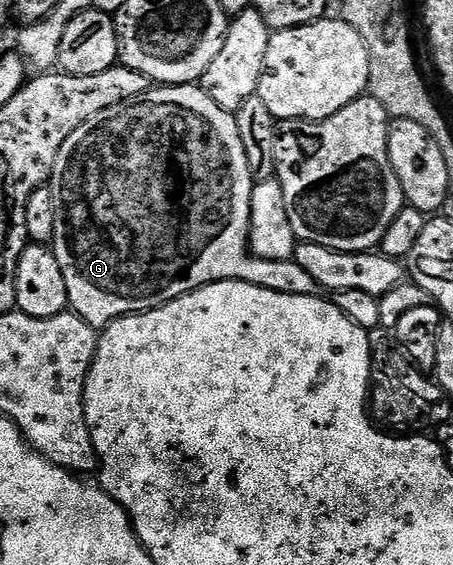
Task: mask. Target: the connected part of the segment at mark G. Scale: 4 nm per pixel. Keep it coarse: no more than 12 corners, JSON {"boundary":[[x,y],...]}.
{"boundary":[[162,84],[80,124],[52,249],[90,326],[213,282],[250,253],[237,117]]}

